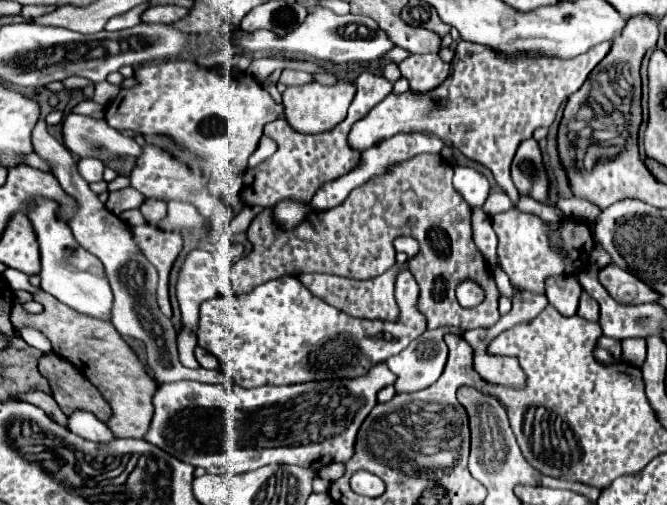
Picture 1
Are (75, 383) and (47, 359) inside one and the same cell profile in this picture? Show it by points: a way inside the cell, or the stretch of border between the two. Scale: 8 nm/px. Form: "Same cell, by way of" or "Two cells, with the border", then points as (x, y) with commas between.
Same cell, by way of (53, 372)

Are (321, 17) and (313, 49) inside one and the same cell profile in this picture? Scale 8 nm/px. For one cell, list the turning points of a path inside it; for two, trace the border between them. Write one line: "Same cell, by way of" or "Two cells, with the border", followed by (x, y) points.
Same cell, by way of (317, 33)

